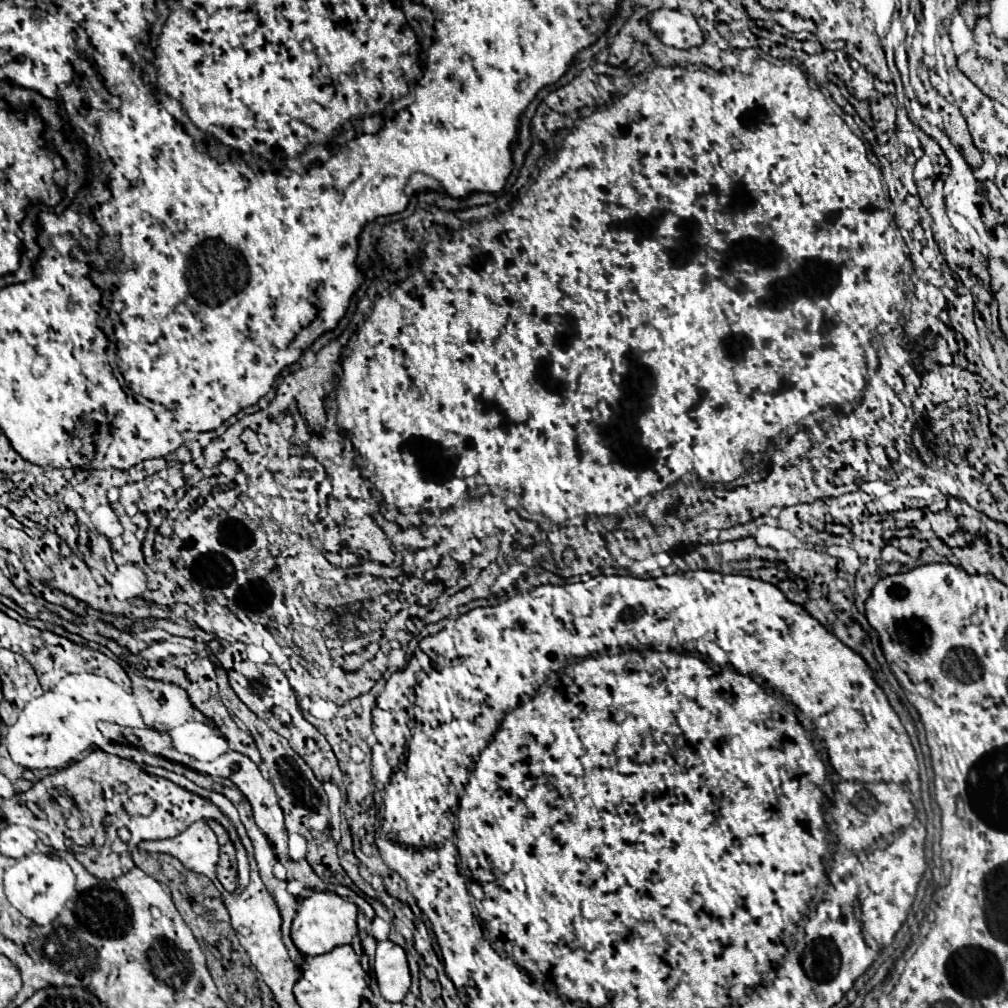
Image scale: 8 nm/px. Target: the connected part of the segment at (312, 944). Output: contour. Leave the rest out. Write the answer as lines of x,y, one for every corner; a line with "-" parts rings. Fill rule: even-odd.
314,892
310,898
302,900
300,910
292,922
292,940
304,956
320,956
330,952
336,946
350,944
358,934
356,926
356,904
340,898
334,892

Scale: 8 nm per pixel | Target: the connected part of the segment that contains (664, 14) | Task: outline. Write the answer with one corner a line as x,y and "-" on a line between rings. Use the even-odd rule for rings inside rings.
658,8
648,16
648,26
656,38
672,48
692,48
702,44
702,32
694,16
670,8

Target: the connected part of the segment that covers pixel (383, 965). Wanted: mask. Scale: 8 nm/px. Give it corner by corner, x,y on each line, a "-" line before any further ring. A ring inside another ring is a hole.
378,942
376,964
373,966
380,992
386,1002
402,1002
410,988
410,970
406,962
406,952
390,942

